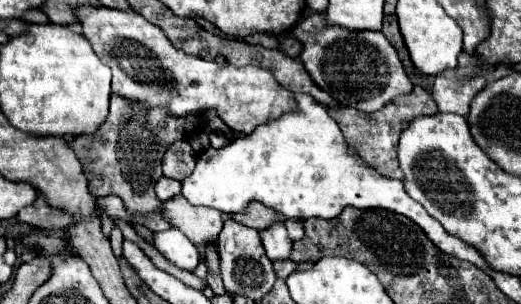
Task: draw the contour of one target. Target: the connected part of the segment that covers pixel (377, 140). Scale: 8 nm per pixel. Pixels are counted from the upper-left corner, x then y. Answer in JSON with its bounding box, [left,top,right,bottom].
[329,87,437,179]

